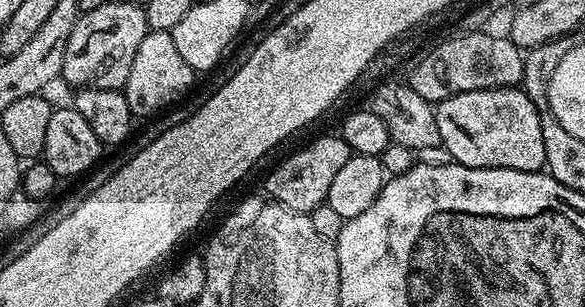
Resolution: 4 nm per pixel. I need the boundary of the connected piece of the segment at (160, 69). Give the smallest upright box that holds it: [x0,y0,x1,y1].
[123,31,195,119]

